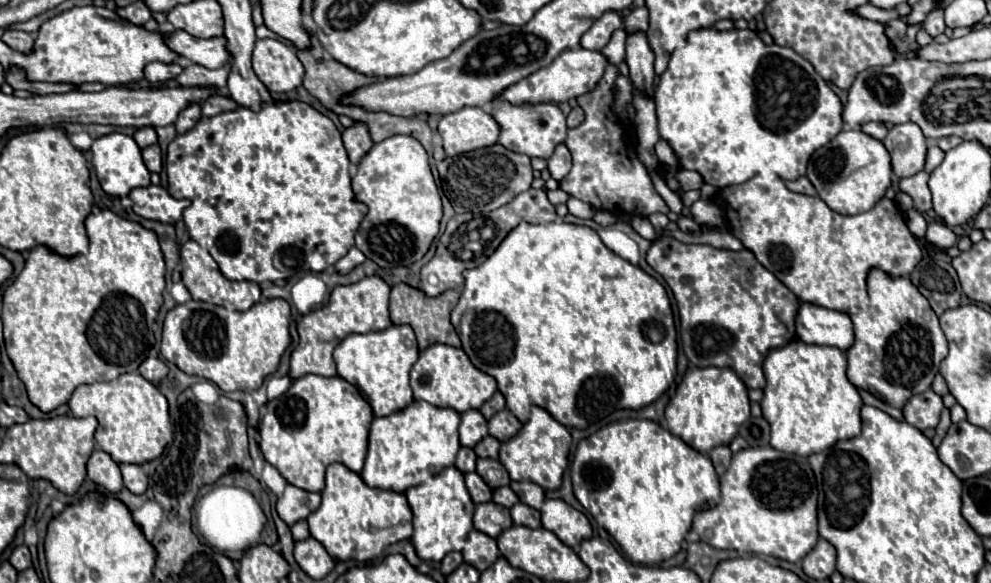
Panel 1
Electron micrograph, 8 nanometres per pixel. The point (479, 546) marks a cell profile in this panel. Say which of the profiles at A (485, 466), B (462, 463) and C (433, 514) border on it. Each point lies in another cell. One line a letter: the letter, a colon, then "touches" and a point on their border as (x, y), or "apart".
A: apart
B: apart
C: touches (465, 539)

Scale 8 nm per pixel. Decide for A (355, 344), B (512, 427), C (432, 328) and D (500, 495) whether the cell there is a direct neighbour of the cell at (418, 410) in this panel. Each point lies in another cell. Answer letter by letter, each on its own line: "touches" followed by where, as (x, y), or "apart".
A: touches (393, 412)
B: apart
C: apart
D: apart

